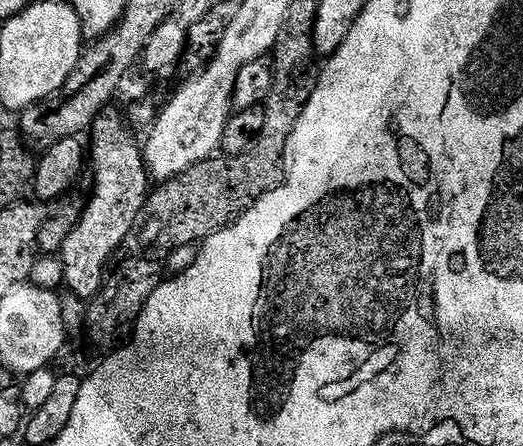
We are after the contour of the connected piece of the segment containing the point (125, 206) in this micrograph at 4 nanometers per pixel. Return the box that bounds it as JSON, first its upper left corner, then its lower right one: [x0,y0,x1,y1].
[61,110,153,301]

